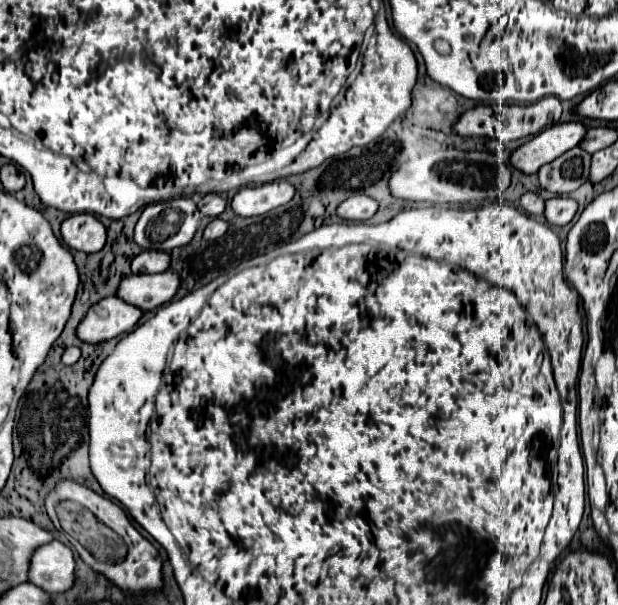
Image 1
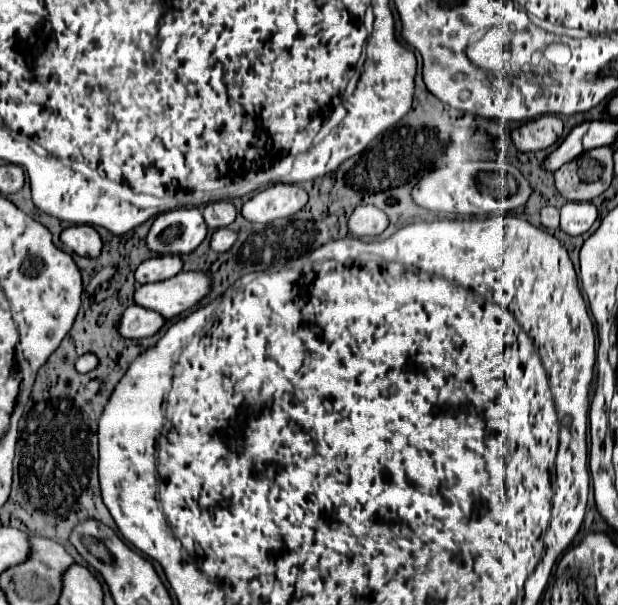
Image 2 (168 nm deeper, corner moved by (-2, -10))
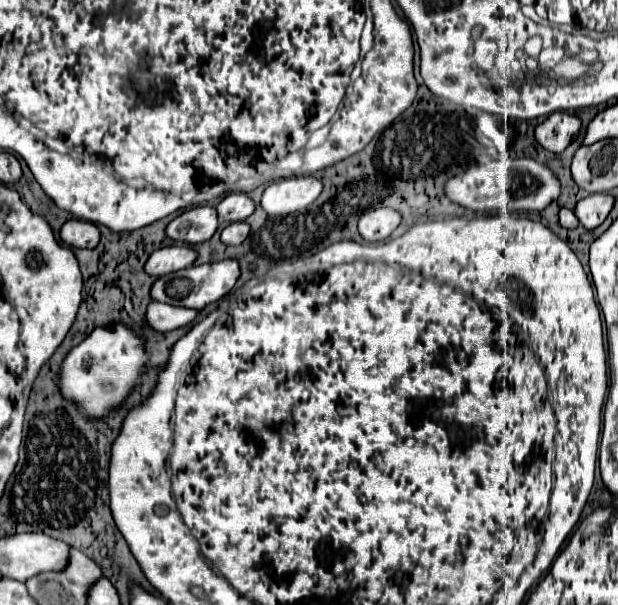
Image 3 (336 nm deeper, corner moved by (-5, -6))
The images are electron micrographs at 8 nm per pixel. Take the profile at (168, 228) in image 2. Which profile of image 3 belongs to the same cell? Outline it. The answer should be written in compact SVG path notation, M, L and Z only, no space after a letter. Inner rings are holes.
M197 206L179 214L169 226L167 236L173 240L197 244L209 240L219 228L215 206Z

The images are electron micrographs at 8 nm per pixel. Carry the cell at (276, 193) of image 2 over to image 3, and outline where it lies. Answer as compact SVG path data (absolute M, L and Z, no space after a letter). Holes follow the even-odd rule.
M291 176L267 186L261 206L269 216L293 214L307 208L323 190L315 176Z

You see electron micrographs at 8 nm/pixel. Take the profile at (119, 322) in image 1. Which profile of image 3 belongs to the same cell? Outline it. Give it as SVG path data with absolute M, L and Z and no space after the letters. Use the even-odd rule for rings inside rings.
M151 302L147 310L147 320L151 328L157 332L169 332L181 326L187 326L189 322L195 320L199 310L189 310L181 306L171 306L171 304L161 304L161 302Z

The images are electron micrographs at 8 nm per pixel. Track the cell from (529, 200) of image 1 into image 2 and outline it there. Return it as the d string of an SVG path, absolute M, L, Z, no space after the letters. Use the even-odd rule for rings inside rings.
M544 206L540 208L540 224L548 230L556 230L558 228L558 210L556 208L550 208L550 206Z

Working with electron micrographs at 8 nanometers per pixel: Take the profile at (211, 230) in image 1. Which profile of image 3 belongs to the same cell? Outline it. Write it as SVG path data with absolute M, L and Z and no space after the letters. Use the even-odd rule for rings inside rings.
M233 222L223 228L221 232L221 242L225 244L241 244L249 236L249 224L247 222Z

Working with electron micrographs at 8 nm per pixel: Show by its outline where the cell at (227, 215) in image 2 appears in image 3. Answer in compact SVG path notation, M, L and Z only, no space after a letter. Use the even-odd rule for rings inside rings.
M229 194L217 204L217 212L223 222L245 220L255 212L255 202L247 194Z

